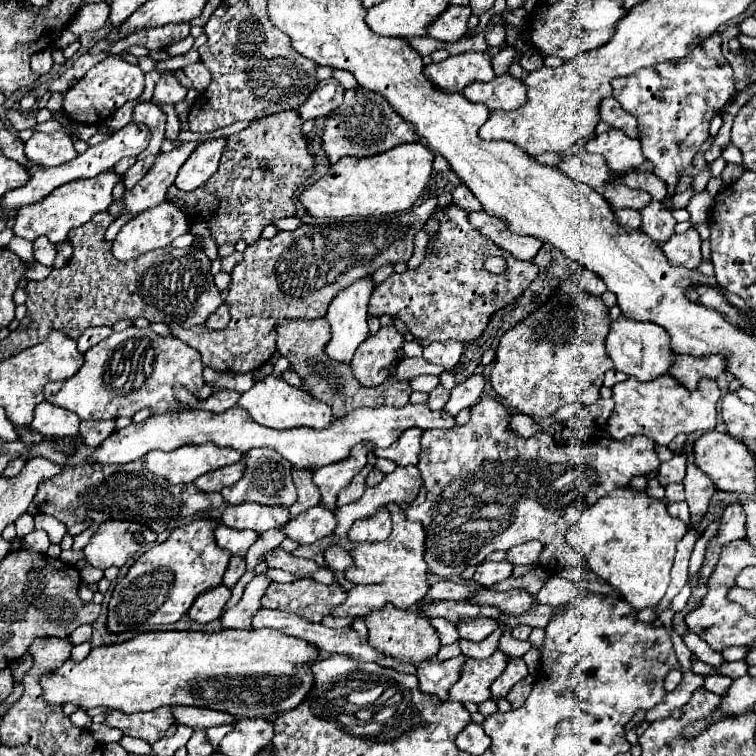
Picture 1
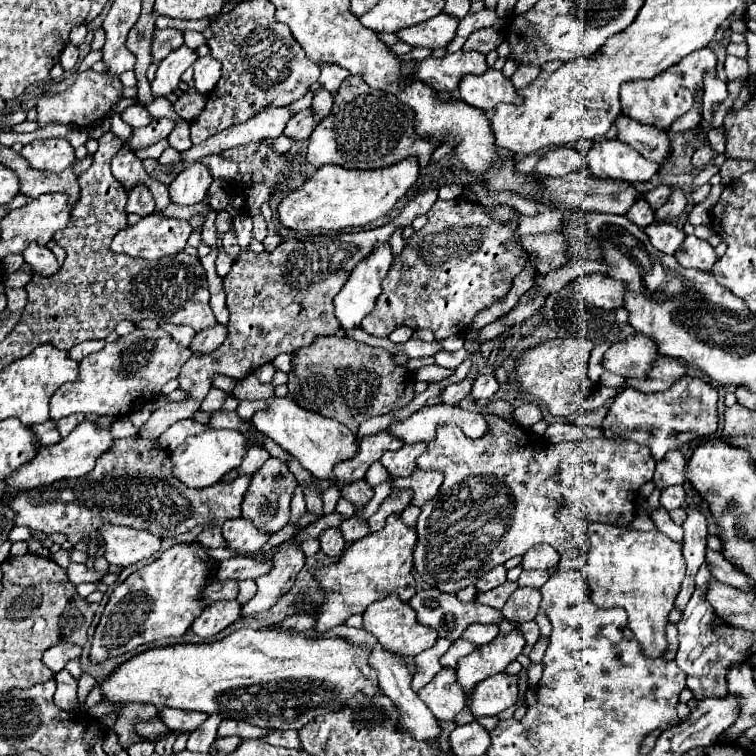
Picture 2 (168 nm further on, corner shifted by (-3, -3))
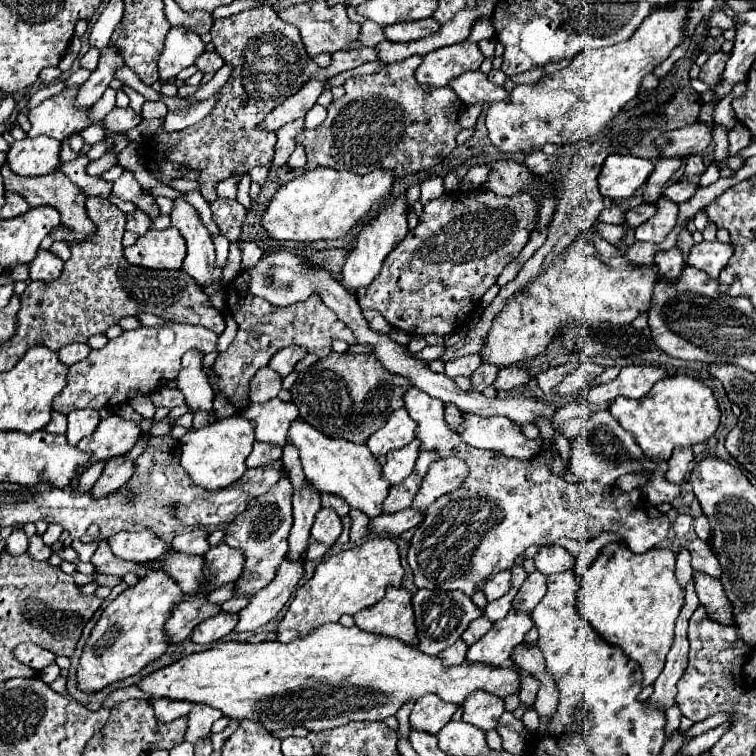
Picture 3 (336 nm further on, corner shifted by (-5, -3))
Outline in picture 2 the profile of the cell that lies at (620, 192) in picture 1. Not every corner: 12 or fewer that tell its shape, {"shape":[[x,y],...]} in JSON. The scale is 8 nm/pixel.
{"shape":[[658,185],[646,193],[652,209],[660,209],[668,201],[674,187]]}

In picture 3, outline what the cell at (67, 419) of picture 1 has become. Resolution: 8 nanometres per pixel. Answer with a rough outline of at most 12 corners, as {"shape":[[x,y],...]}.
{"shape":[[94,409],[68,415],[66,439],[70,445],[90,435],[100,423]]}

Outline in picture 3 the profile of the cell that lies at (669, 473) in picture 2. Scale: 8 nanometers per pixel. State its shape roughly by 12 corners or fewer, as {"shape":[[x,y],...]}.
{"shape":[[676,447],[666,481],[682,485],[694,459],[692,447]]}

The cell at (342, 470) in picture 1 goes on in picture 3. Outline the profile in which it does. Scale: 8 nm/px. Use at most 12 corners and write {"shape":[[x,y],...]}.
{"shape":[[402,407],[368,437],[376,457],[414,439],[416,423]]}

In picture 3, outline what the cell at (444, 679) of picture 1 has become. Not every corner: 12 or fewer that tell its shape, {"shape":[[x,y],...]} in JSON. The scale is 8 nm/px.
{"shape":[[436,695],[416,701],[410,725],[438,733],[460,705]]}

